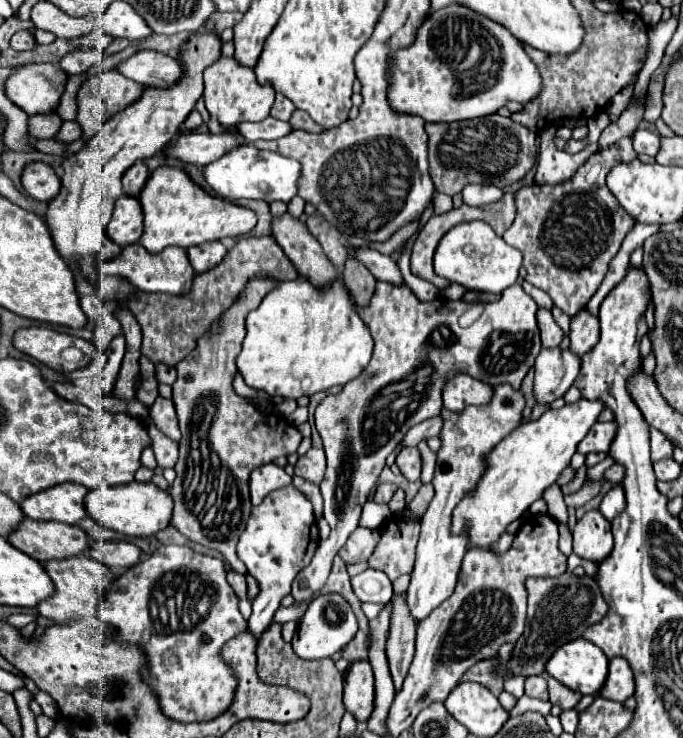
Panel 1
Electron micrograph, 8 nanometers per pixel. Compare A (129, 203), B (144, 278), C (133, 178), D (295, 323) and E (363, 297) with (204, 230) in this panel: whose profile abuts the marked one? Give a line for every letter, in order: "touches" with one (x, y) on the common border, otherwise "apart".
A: touches (143, 218)
B: touches (162, 250)
C: touches (144, 186)
D: apart
E: apart

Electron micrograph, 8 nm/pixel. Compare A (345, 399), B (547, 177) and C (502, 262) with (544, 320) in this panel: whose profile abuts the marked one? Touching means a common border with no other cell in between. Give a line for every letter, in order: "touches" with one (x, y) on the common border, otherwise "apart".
A: touches (538, 327)
B: apart
C: apart

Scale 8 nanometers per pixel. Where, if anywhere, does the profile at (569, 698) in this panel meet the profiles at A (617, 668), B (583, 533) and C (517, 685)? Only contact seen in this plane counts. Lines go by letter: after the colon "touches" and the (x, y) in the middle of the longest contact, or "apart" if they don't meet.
A: apart
B: apart
C: apart

